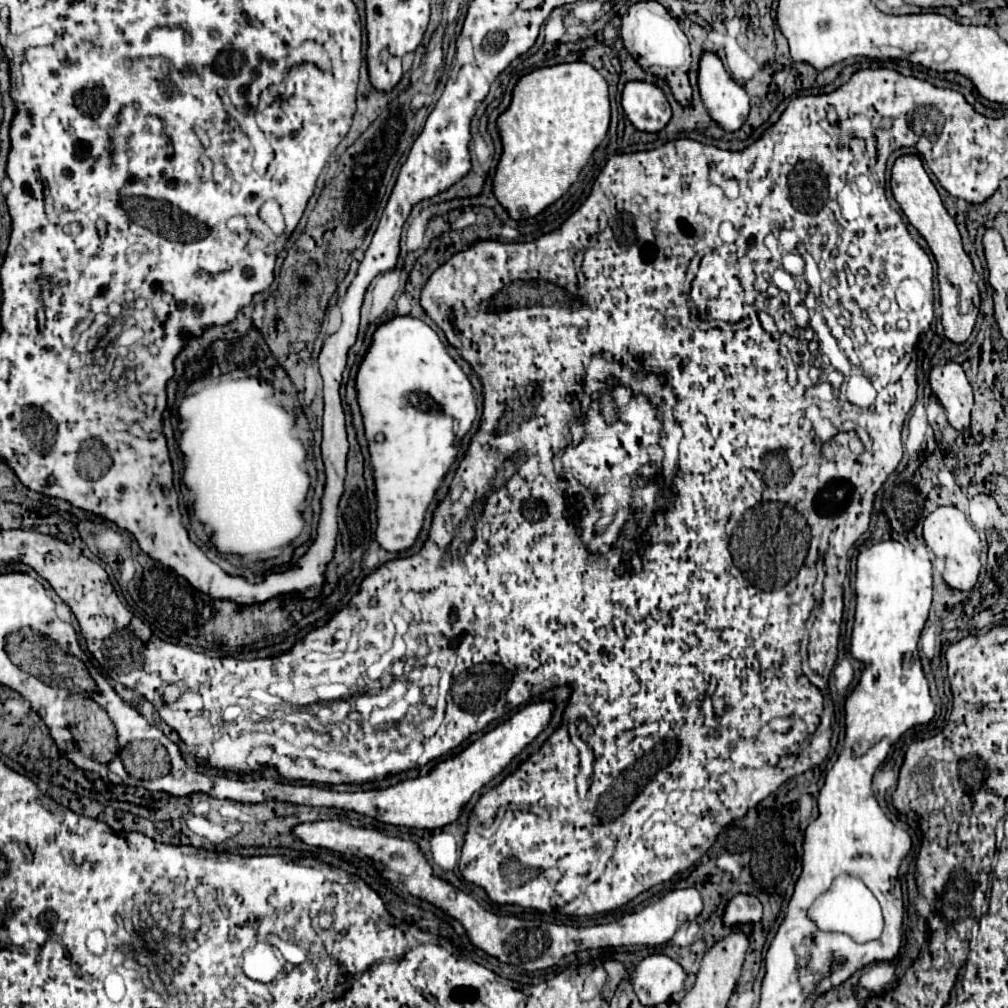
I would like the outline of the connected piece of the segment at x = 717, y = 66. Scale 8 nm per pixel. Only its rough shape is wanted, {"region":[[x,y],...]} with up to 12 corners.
{"region":[[704,53],[698,87],[708,115],[738,131],[750,99],[724,69]]}

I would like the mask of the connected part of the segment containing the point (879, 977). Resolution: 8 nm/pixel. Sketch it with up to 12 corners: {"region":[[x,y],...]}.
{"region":[[892,962],[870,964],[859,978],[869,994],[881,994],[896,980]]}

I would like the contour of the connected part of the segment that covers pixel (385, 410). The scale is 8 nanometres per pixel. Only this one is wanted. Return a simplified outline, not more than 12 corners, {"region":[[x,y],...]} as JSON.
{"region":[[424,321],[376,329],[356,391],[376,541],[414,547],[476,419]]}

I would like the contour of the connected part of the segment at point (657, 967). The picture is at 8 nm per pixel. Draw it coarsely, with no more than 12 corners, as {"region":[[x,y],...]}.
{"region":[[666,955],[636,965],[641,1004],[656,1006],[682,991],[684,969]]}

